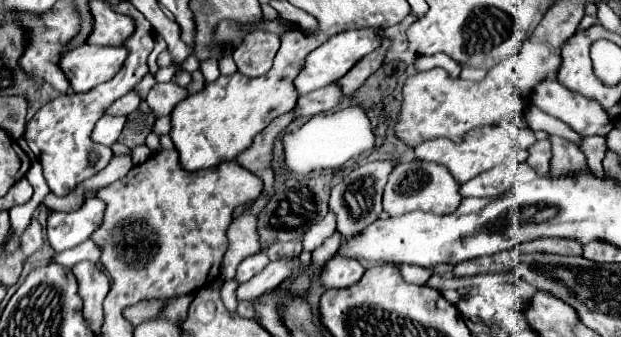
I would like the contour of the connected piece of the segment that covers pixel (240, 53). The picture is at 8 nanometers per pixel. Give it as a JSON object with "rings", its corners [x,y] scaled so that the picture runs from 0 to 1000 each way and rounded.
{"rings":[[[407,89],[375,154],[375,178],[388,220],[414,231],[433,214],[449,148],[449,107],[430,89]]]}

